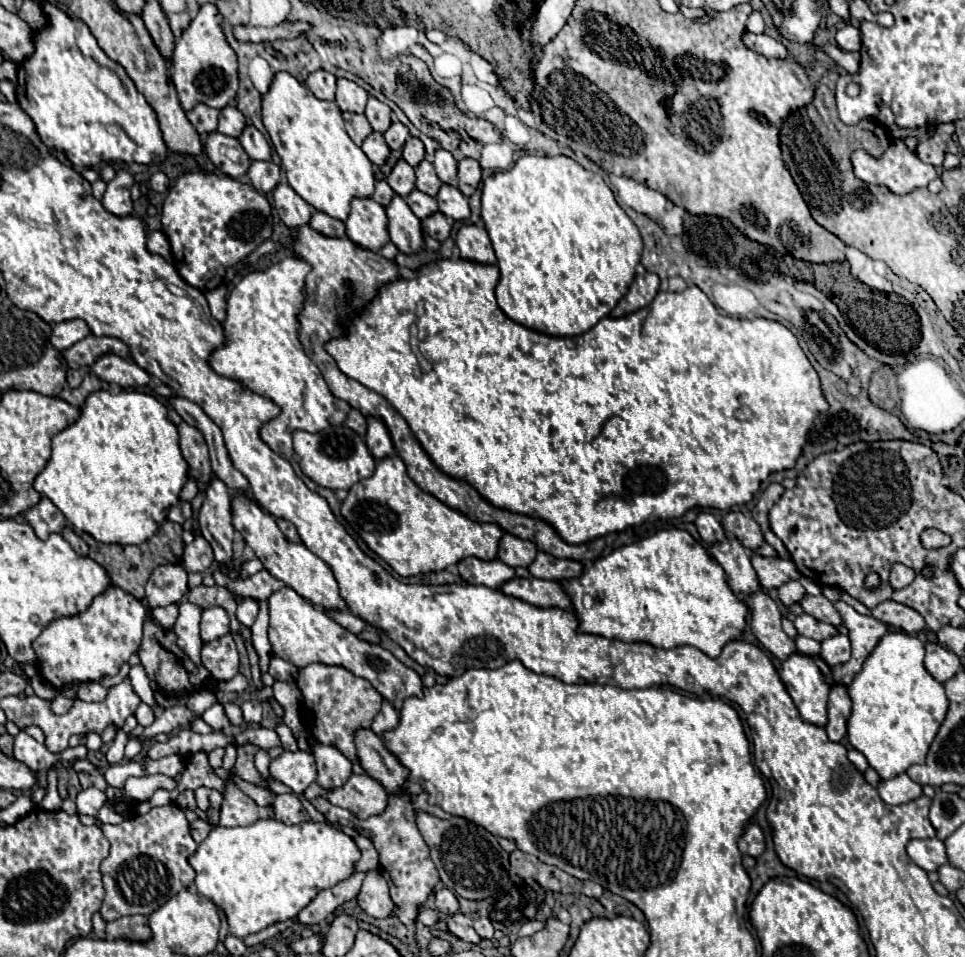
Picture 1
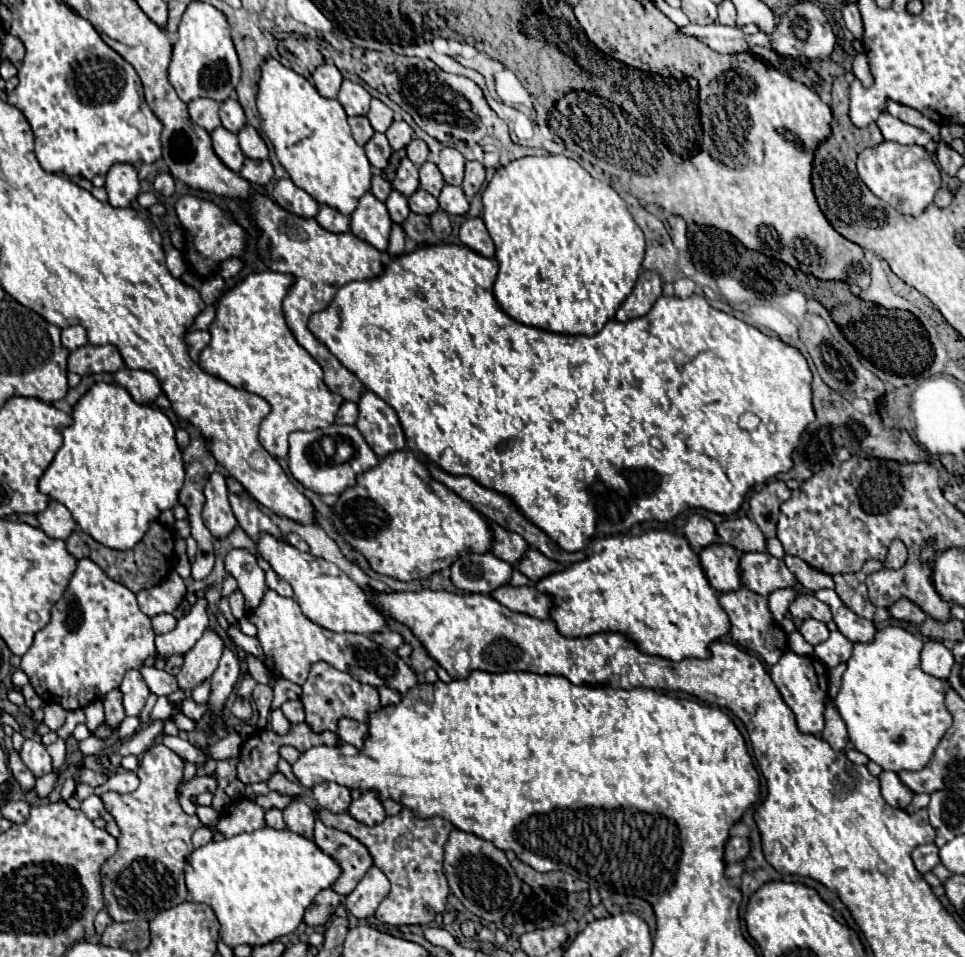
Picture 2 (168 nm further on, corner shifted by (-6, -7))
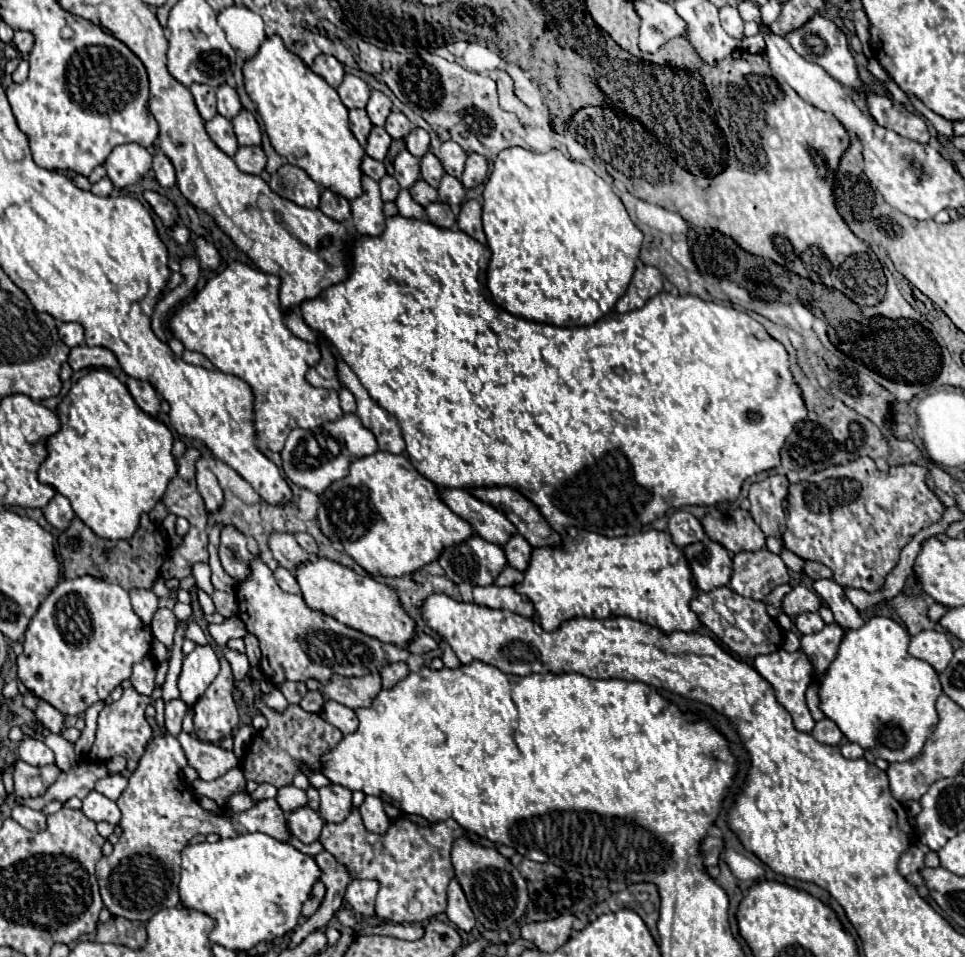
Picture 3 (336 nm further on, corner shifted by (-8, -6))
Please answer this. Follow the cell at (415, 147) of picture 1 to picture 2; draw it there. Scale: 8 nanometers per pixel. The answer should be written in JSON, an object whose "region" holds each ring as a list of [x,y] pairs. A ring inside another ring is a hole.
{"region":[[[413,139],[407,147],[407,157],[415,163],[415,165],[423,165],[427,161],[427,155],[429,155],[429,147],[425,141],[421,139]]]}

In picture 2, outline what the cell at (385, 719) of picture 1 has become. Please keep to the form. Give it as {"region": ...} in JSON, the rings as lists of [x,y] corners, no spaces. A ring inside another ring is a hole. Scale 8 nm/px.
{"region":[[[381,685],[379,689],[379,697],[381,697],[381,705],[391,705],[391,703],[399,703],[401,695],[395,691],[395,689],[389,689],[385,685]]]}

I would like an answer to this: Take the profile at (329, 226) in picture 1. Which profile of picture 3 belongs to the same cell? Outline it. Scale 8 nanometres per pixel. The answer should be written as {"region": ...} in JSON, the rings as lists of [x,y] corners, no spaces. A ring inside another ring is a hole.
{"region":[[[323,190],[319,208],[321,208],[323,214],[327,214],[329,218],[333,218],[337,222],[349,222],[349,218],[351,218],[351,206],[349,206],[349,202],[345,198],[337,196],[331,190]]]}

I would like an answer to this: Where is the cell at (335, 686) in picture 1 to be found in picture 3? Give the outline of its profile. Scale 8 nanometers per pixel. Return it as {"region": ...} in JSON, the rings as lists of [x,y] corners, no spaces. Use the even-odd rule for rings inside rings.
{"region":[[[337,674],[327,684],[321,684],[315,678],[309,678],[305,684],[309,690],[319,690],[323,694],[323,702],[335,700],[353,710],[369,706],[369,702],[373,702],[373,698],[381,692],[379,674],[369,674],[363,678],[347,678]]]}

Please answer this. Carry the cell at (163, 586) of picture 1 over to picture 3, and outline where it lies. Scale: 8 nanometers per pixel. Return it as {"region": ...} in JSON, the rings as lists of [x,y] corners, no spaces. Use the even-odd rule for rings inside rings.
{"region":[[[131,590],[129,596],[131,596],[131,604],[133,604],[135,614],[145,624],[149,624],[151,618],[153,618],[153,614],[159,608],[159,598],[155,596],[155,592],[153,590]]]}

